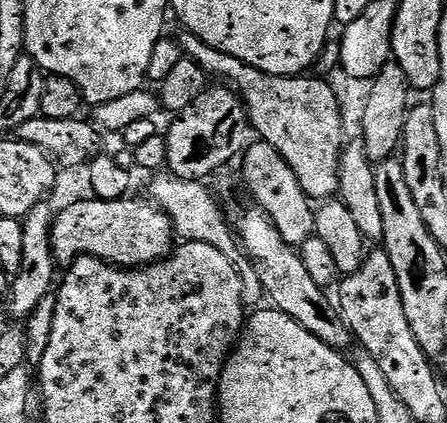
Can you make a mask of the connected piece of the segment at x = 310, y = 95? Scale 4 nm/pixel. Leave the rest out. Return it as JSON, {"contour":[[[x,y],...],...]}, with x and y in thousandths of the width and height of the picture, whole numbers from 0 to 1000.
{"contour":[[[414,73],[403,80],[407,128],[421,142],[445,149],[454,168],[479,194],[515,210],[537,229],[557,270],[564,312],[582,331],[597,336],[660,404],[660,423],[669,423],[669,442],[694,470],[725,480],[756,463],[758,376],[763,355],[776,340],[772,324],[772,286],[763,279],[763,248],[754,241],[754,220],[727,191],[700,177],[669,182],[626,182],[597,177],[562,149],[544,149],[544,139],[526,139],[526,130],[508,130],[481,121],[481,111],[463,111],[454,92]]]}

